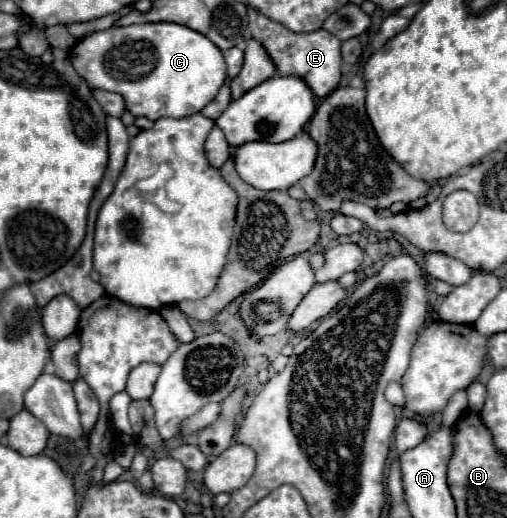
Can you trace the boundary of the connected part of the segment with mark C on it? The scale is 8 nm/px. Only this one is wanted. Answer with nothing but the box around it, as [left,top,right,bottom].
[69,23,227,121]

